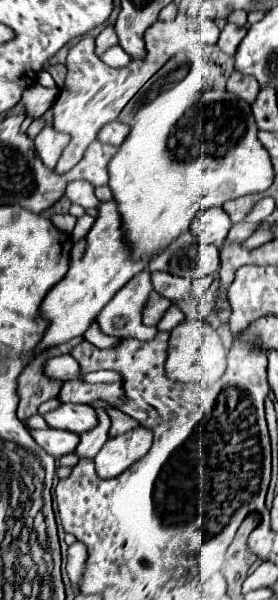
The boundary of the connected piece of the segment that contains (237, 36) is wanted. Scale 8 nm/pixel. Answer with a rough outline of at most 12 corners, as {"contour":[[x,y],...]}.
{"contour":[[227,23],[219,45],[227,55],[235,55],[247,33],[245,27]]}

